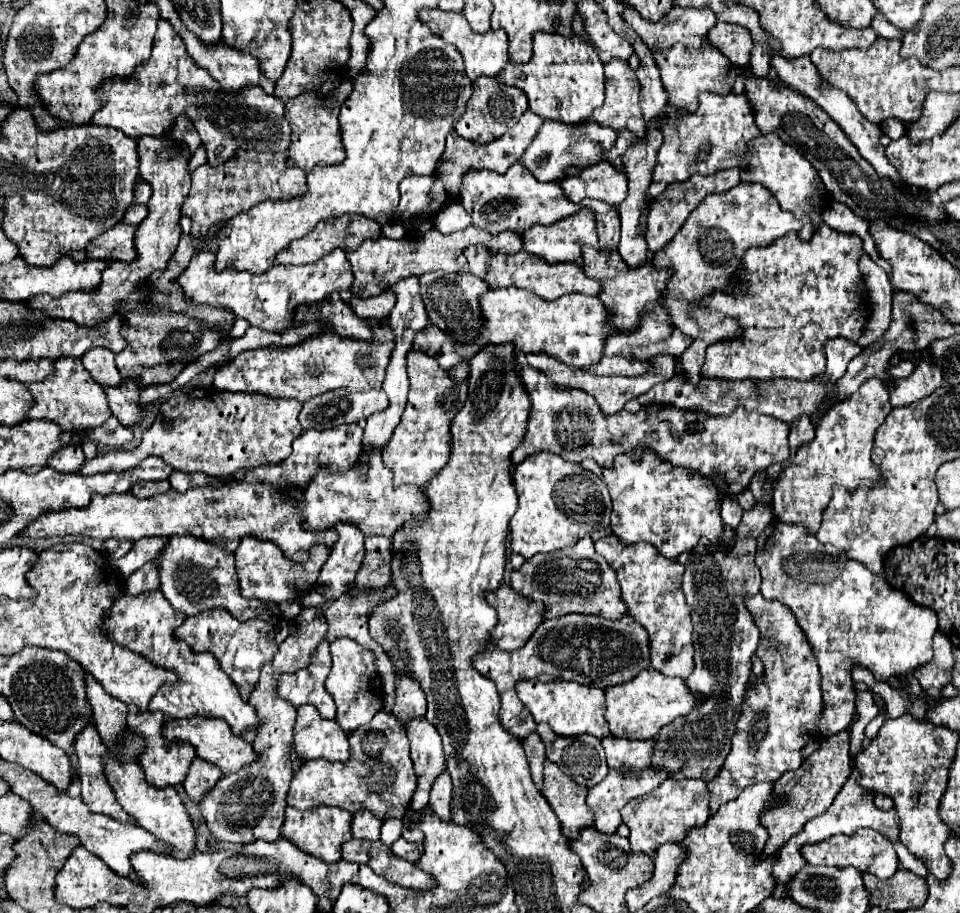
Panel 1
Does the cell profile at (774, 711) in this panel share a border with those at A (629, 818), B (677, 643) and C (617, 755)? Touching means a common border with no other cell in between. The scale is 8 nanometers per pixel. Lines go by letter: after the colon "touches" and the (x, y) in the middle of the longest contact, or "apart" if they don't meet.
A: touches (708, 798)
B: apart
C: apart

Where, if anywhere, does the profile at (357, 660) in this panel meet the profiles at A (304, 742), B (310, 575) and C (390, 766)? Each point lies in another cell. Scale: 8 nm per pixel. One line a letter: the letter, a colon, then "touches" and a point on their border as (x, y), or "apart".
A: touches (340, 727)
B: apart
C: touches (366, 723)

